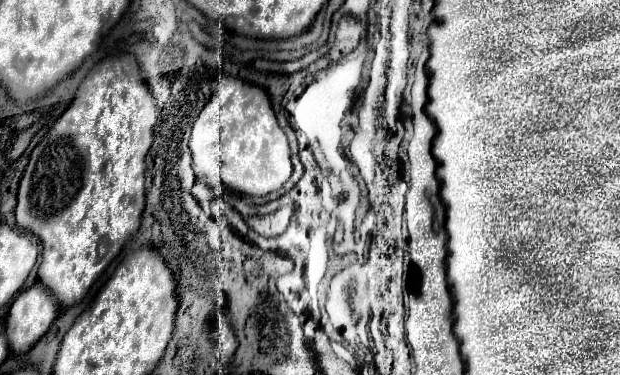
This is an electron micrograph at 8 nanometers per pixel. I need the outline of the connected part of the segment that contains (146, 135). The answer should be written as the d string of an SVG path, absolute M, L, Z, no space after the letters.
M120 55L114 59L106 59L100 65L96 65L88 77L82 81L76 99L72 101L72 105L62 113L62 117L52 125L52 129L48 131L48 135L38 143L38 147L34 147L30 161L24 169L24 175L20 179L18 185L18 205L16 205L16 223L20 229L26 229L30 233L34 233L36 237L40 237L44 251L42 251L42 263L38 267L38 281L58 299L58 303L62 307L70 307L76 305L84 299L84 295L90 291L92 283L100 277L100 273L110 265L110 261L120 253L122 245L132 239L140 227L140 215L144 209L144 171L146 171L146 153L152 145L154 139L154 123L156 123L156 107L154 107L154 97L148 91L148 85L142 77L142 71L136 63L134 55Z

